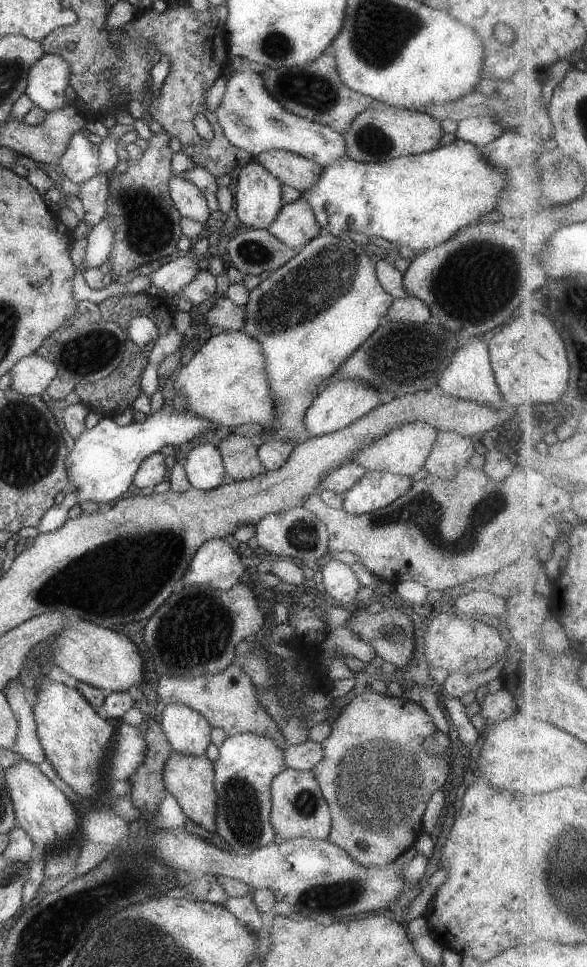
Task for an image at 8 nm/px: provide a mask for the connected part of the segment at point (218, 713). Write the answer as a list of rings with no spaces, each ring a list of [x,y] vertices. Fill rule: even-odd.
[[[231,662],[227,668],[213,676],[191,676],[189,678],[161,676],[158,678],[156,693],[165,705],[171,703],[185,705],[202,714],[210,727],[221,728],[225,737],[233,736],[235,733],[255,733],[281,745],[284,742],[283,735],[275,721],[261,708],[254,688],[249,675],[246,675],[237,663]]]

